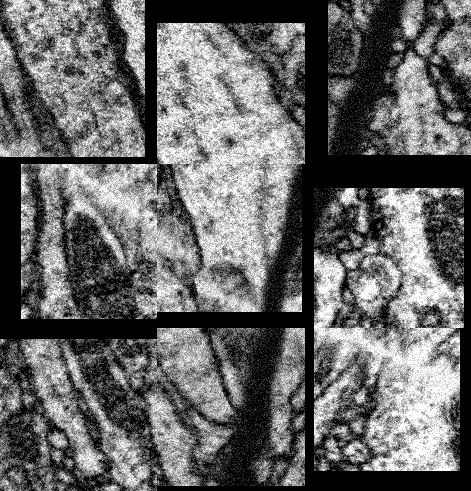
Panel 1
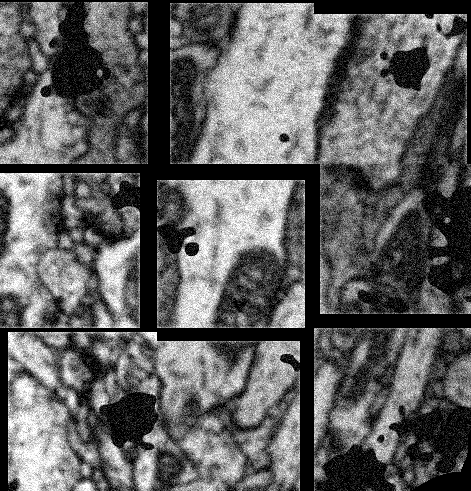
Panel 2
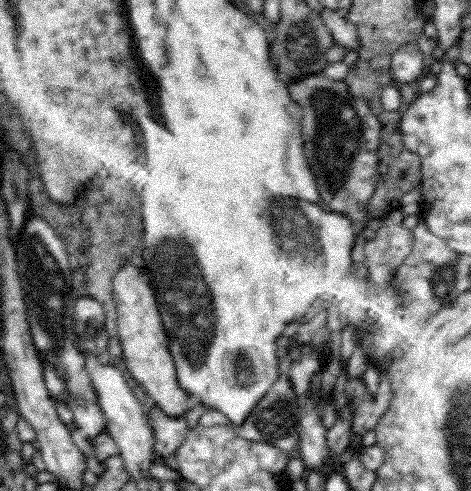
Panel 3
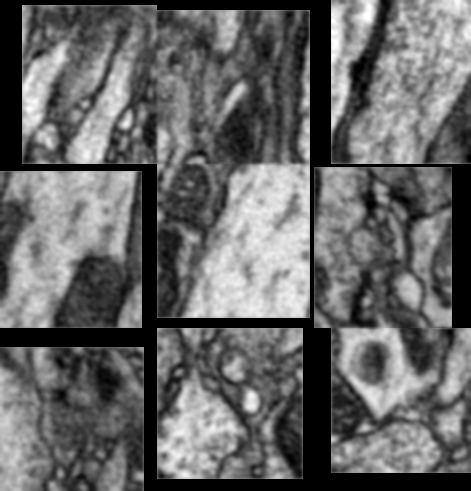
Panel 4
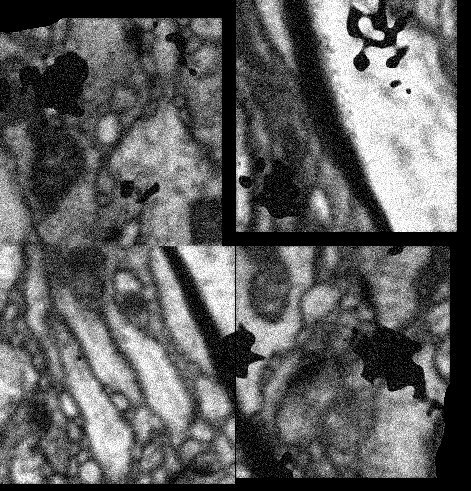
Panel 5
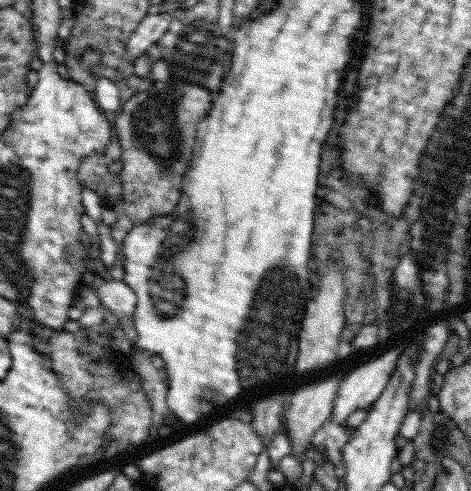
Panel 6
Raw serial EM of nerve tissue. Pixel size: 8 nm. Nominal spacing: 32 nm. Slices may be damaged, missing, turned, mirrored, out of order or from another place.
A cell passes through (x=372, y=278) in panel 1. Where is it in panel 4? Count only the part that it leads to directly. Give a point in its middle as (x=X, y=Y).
(x=365, y=245)

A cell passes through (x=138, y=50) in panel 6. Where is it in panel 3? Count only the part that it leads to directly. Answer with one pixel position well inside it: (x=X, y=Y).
(x=344, y=33)

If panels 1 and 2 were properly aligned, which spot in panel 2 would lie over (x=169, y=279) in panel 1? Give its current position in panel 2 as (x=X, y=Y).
(x=289, y=305)

